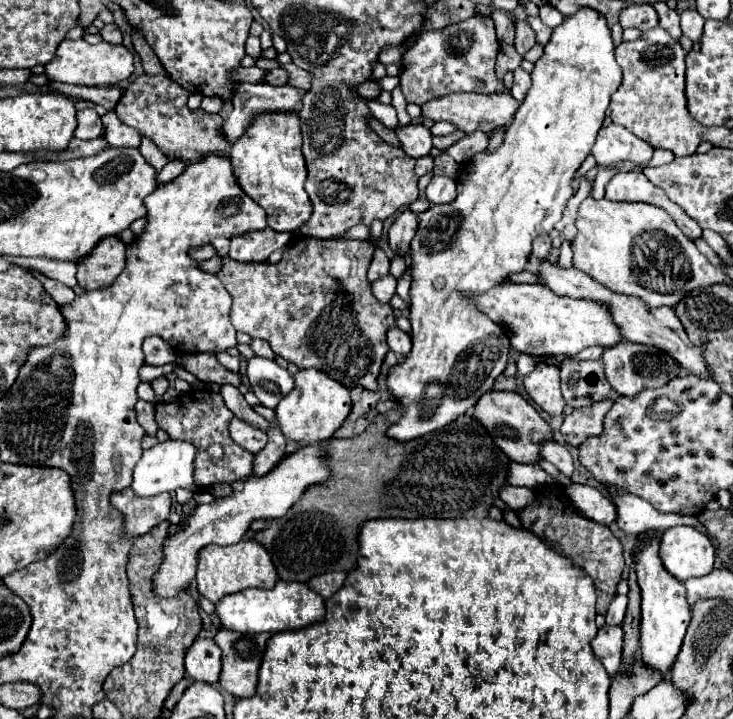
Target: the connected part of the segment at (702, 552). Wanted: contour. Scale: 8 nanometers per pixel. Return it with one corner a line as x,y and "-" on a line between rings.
674,526
664,530
660,556
678,580
704,576
714,568
714,544
694,526

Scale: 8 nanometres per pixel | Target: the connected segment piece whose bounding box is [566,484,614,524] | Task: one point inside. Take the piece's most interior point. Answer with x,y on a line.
590,501

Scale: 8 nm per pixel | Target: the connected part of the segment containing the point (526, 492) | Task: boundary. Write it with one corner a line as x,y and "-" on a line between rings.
502,486
498,492
500,500
506,502
512,510
518,510
526,504
530,504
530,500
534,500
534,490
530,488
516,488
516,486

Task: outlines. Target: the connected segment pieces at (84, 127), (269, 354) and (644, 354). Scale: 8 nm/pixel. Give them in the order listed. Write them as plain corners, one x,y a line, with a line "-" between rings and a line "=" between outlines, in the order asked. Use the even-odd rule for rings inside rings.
84,108
78,112
78,126
74,136
80,140
92,140
102,134
102,120
94,108
=
254,338
254,340
250,342
250,348
254,350
254,354
256,354
256,356
268,358
268,360
274,360
274,358
276,358
276,354
272,352
272,348
270,348
264,340
260,340
260,338
=
622,340
614,348
604,350
602,360
604,360
604,368
606,368
606,378
608,378
610,386
620,396
636,396
642,390
662,388
670,380
674,380
676,376
682,374
682,368
678,366
678,362
672,356
668,356
666,352
662,352
654,346
634,344
634,342
628,342
628,340

